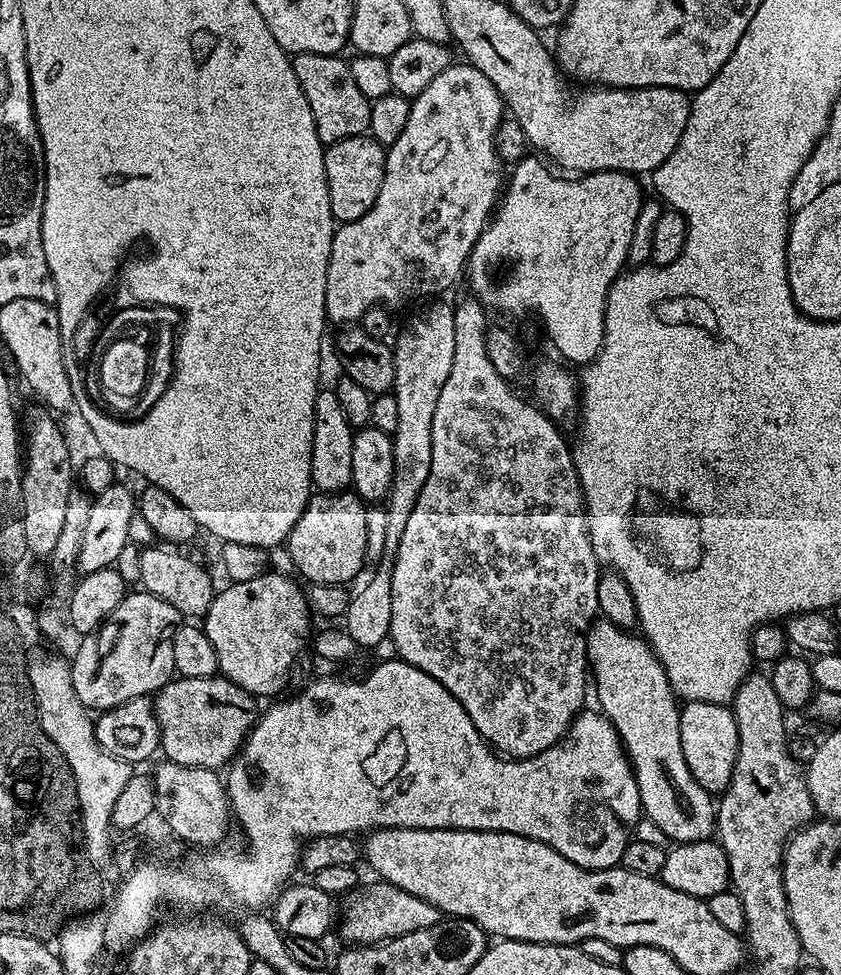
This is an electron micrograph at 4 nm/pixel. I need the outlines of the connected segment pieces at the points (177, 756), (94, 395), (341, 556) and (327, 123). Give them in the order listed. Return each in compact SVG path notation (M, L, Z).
M219 674L206 678L186 678L185 676L173 678L155 693L154 703L156 717L160 723L160 747L163 755L168 755L165 757L173 764L191 768L220 770L231 765L258 719L257 697Z
M132 306L136 308L124 308L104 329L100 332L100 337L92 344L92 353L89 354L88 360L86 356L86 371L84 374L84 385L86 386L86 394L90 394L90 402L94 402L94 406L98 406L98 410L102 414L106 414L110 420L141 420L149 410L154 406L154 402L158 402L158 398L162 398L162 394L166 390L166 386L172 380L172 370L174 367L174 328L171 328L162 317L161 313L152 306Z
M351 490L313 495L298 522L294 522L294 530L290 530L286 541L293 569L297 573L300 571L309 585L350 583L368 560L367 513L365 501Z
M297 52L291 57L292 69L298 78L298 86L302 86L302 94L306 94L306 102L310 106L310 114L314 114L314 126L318 130L320 143L327 146L334 142L342 142L342 138L363 136L368 132L370 122L370 101L354 82L354 74L350 74L350 63L339 55L306 54Z

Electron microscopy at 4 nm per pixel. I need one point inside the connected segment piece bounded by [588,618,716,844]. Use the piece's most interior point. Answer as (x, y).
(634, 694)

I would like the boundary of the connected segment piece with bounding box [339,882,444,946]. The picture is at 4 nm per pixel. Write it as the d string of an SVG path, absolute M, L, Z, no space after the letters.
M375 882L368 888L364 898L368 902L360 902L356 910L350 911L344 922L339 925L340 932L345 943L359 946L361 944L376 944L383 940L392 940L394 937L401 937L402 934L410 934L416 930L425 929L427 926L436 925L444 918L442 912L424 899L392 884Z

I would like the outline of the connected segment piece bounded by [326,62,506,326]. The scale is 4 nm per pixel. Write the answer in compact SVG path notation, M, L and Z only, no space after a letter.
M453 62L415 96L411 106L398 142L387 145L382 190L374 206L362 218L340 224L332 239L326 270L326 317L336 326L355 325L368 308L377 305L397 310L411 300L439 297L439 292L446 291L459 276L461 279L468 256L497 207L502 176L500 180L496 131L506 109L494 82L473 64Z

